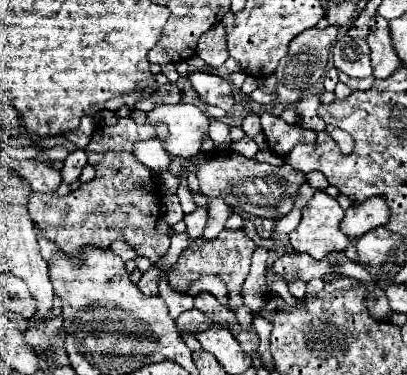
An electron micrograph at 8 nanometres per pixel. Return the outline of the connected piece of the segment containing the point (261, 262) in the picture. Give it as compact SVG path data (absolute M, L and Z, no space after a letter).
M256 248L254 256L252 256L252 268L250 274L246 276L242 288L240 288L240 296L244 300L244 306L250 308L256 316L262 308L262 304L266 302L266 294L270 292L266 282L264 282L264 270L266 270L266 262L268 262L268 248Z

